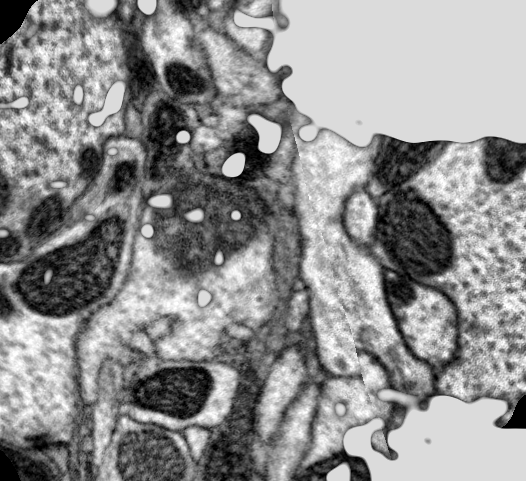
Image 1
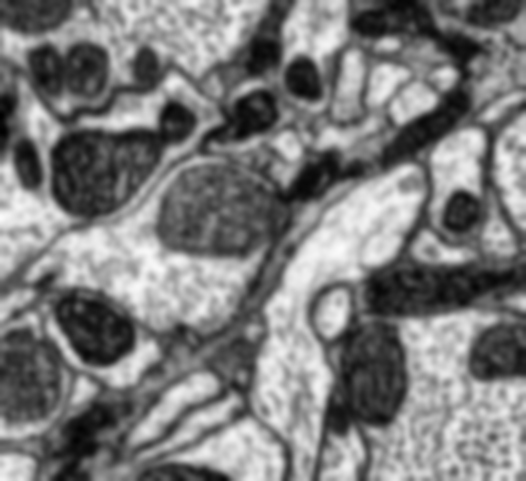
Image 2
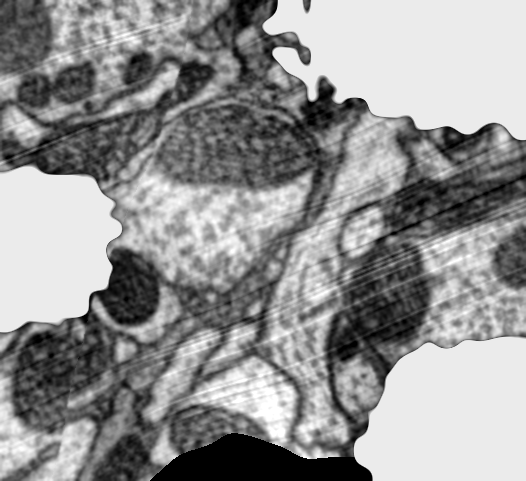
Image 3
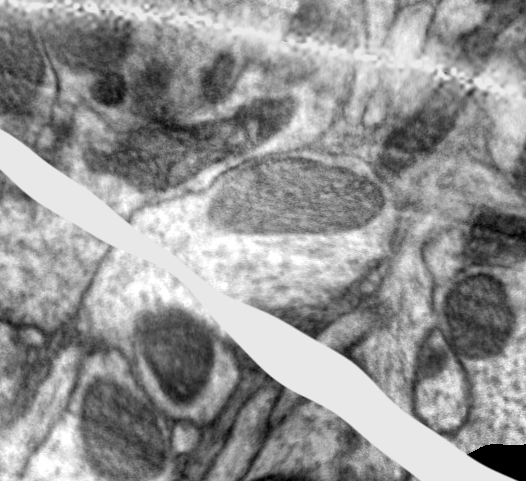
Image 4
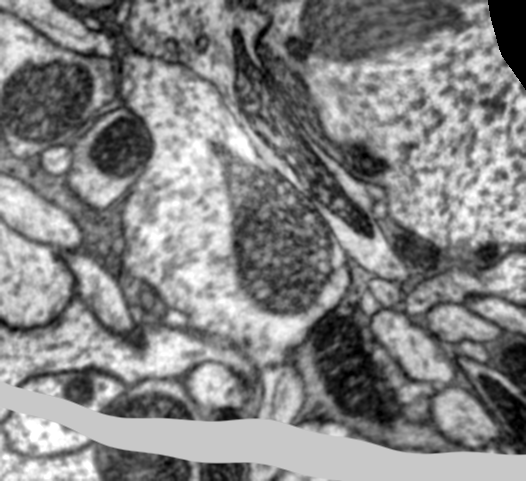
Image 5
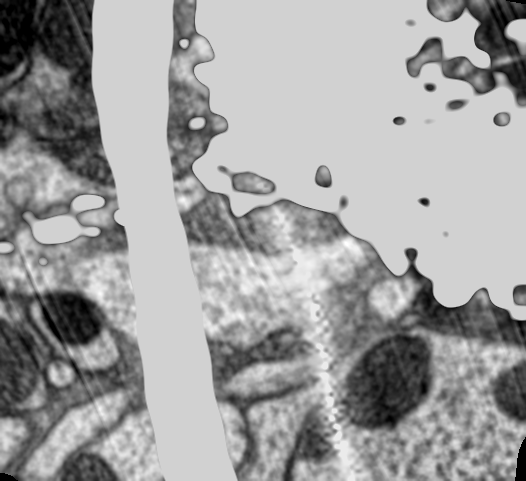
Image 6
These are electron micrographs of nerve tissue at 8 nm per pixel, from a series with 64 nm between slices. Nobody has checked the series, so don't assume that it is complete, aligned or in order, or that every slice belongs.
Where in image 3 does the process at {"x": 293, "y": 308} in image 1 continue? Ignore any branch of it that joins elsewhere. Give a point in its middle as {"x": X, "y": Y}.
{"x": 272, "y": 270}

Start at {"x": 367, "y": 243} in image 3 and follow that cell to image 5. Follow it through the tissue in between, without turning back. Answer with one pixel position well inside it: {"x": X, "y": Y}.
{"x": 213, "y": 388}

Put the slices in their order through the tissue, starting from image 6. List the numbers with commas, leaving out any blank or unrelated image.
6, 5, 4, 3, 2, 1

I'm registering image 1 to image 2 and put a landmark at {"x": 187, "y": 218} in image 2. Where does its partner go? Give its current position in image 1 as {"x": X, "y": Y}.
{"x": 185, "y": 244}

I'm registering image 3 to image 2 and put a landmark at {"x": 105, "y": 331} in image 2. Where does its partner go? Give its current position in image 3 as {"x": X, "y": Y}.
{"x": 134, "y": 288}

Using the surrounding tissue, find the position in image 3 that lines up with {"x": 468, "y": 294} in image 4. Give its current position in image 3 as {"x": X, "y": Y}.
{"x": 379, "y": 267}

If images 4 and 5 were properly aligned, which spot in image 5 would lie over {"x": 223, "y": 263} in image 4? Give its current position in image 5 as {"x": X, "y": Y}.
{"x": 192, "y": 173}

